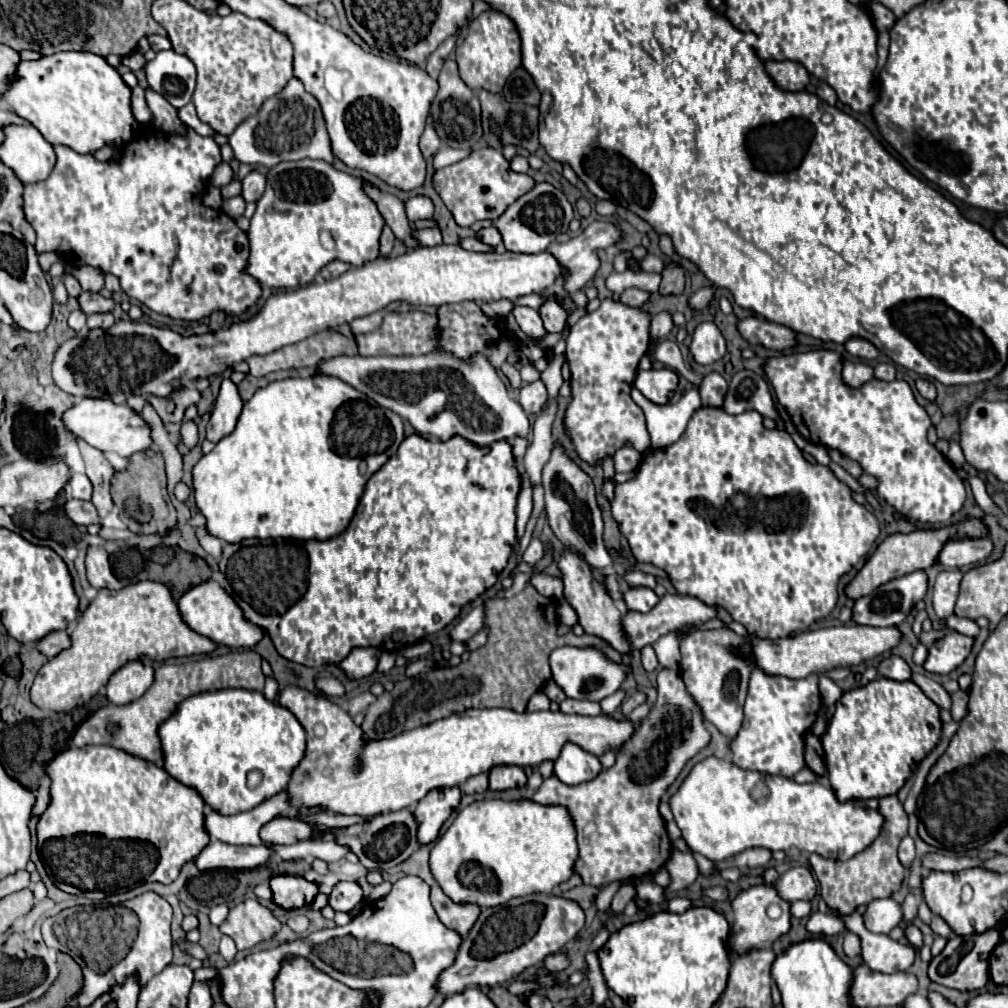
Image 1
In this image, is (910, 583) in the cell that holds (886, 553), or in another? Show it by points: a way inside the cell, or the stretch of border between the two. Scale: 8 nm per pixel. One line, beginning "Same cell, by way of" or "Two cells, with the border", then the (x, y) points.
Two cells, with the border (855, 600), (868, 596), (879, 586), (895, 578), (900, 578), (917, 570), (925, 571)

